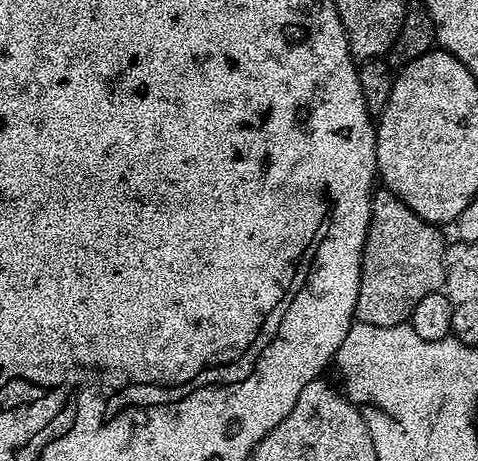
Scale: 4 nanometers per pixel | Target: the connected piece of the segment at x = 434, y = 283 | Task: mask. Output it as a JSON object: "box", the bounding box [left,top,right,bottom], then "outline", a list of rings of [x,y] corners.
{"box":[353,190,447,326],"outline":[[[384,190],[373,193],[371,218],[367,238],[361,255],[361,281],[359,298],[353,311],[356,323],[367,326],[399,326],[408,321],[411,310],[416,304],[427,298],[427,294],[440,292],[445,287],[445,250],[447,240],[441,237],[442,229],[435,224],[428,224],[411,206],[407,206],[395,194]]]}

